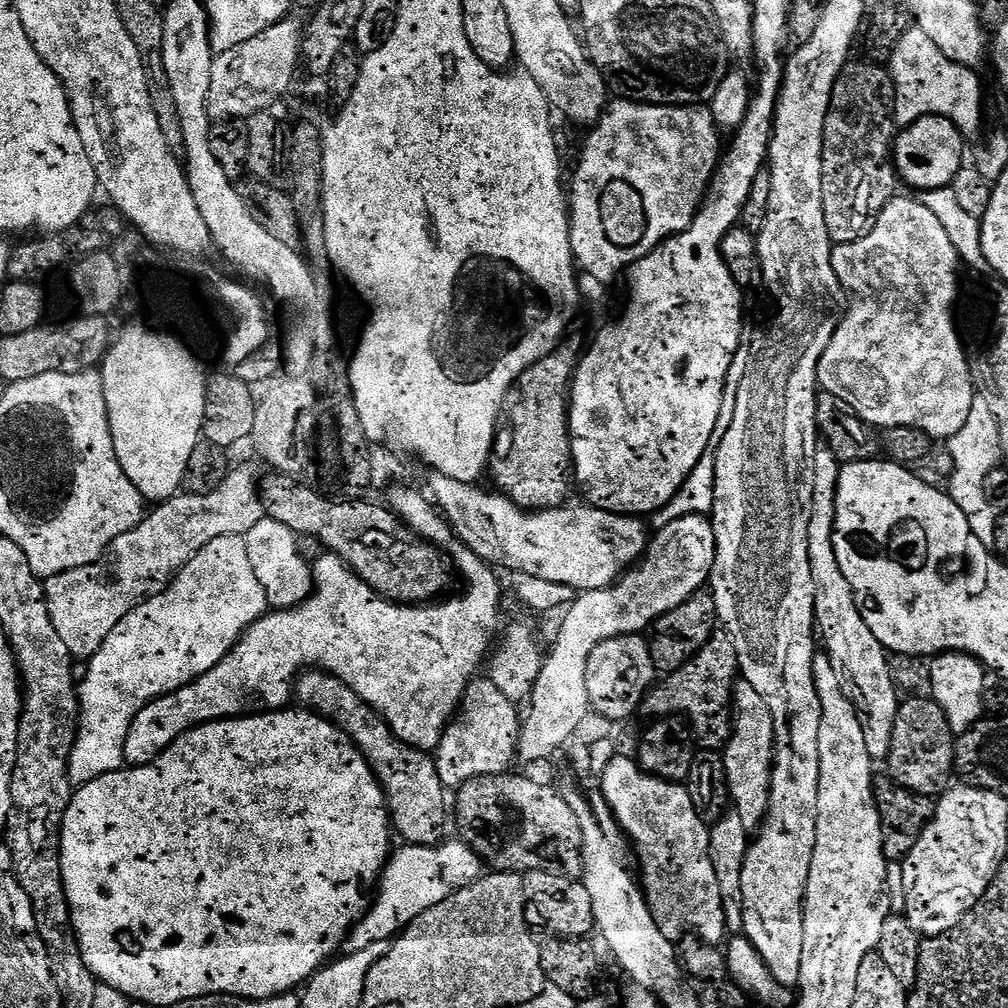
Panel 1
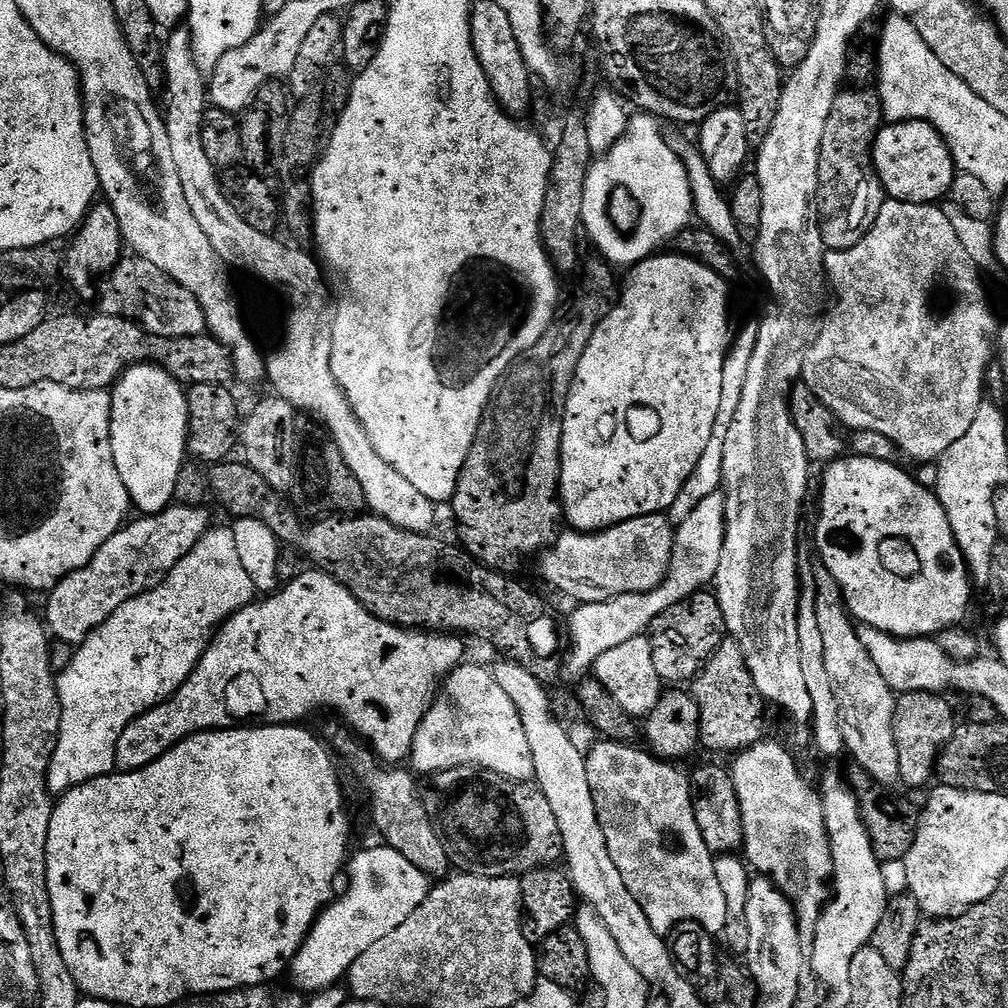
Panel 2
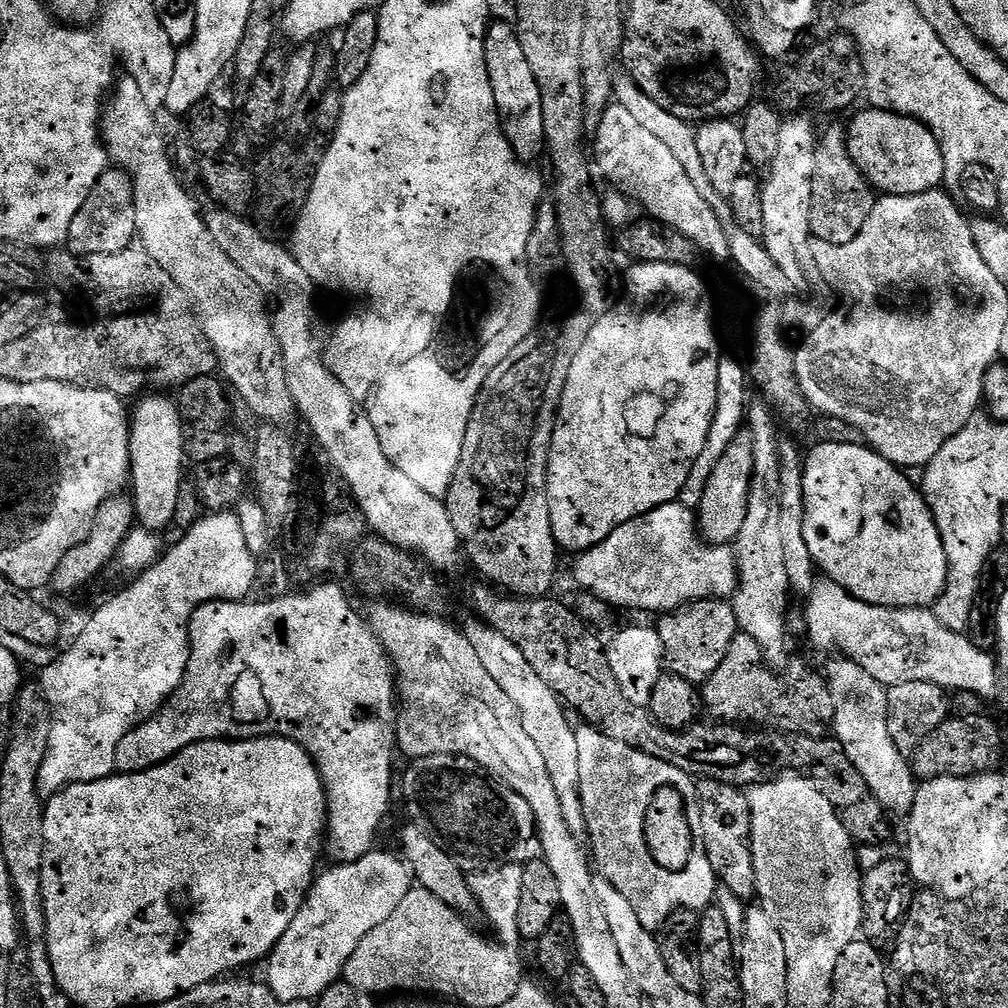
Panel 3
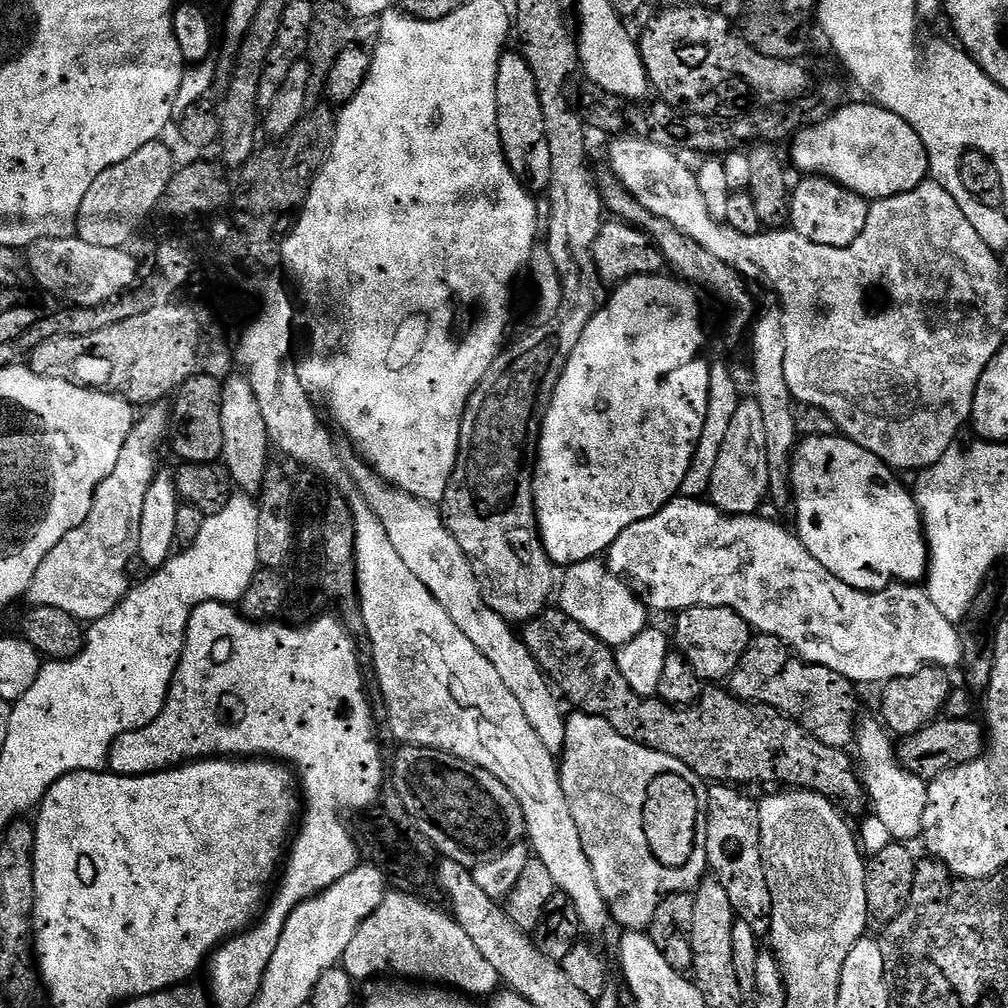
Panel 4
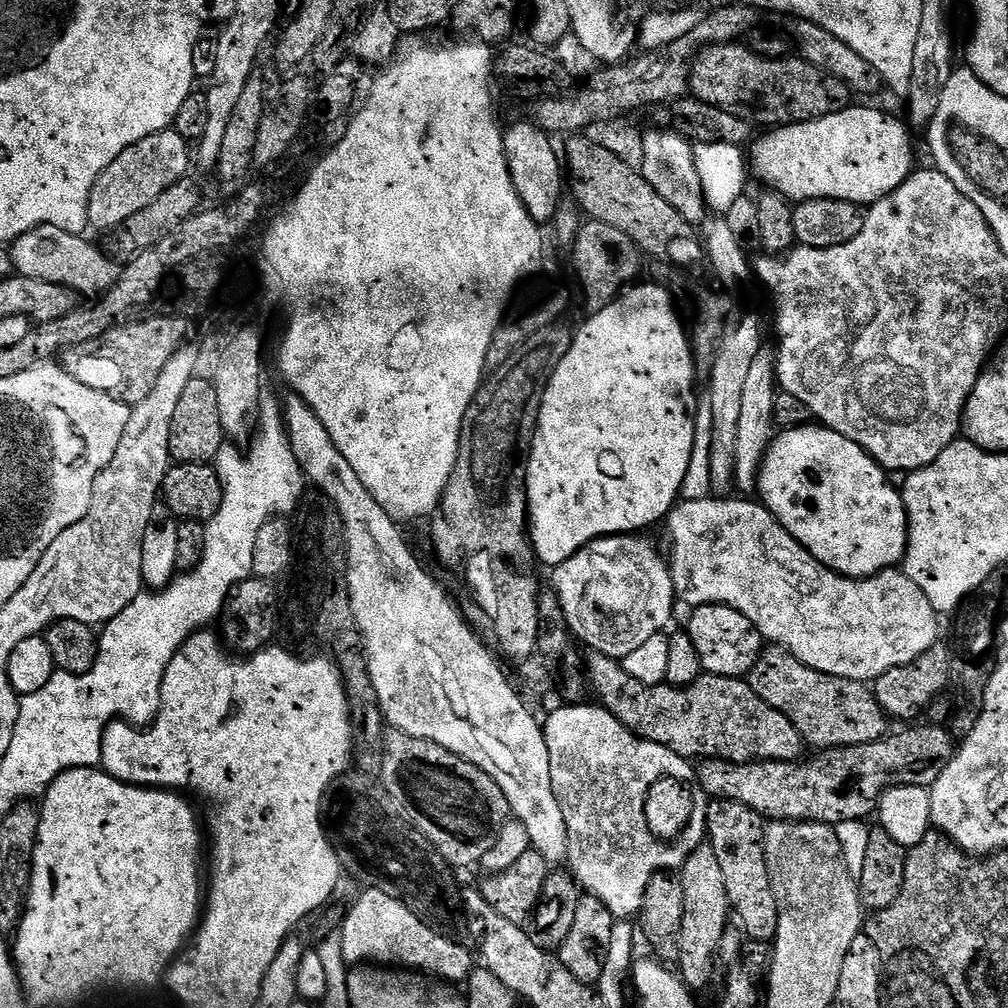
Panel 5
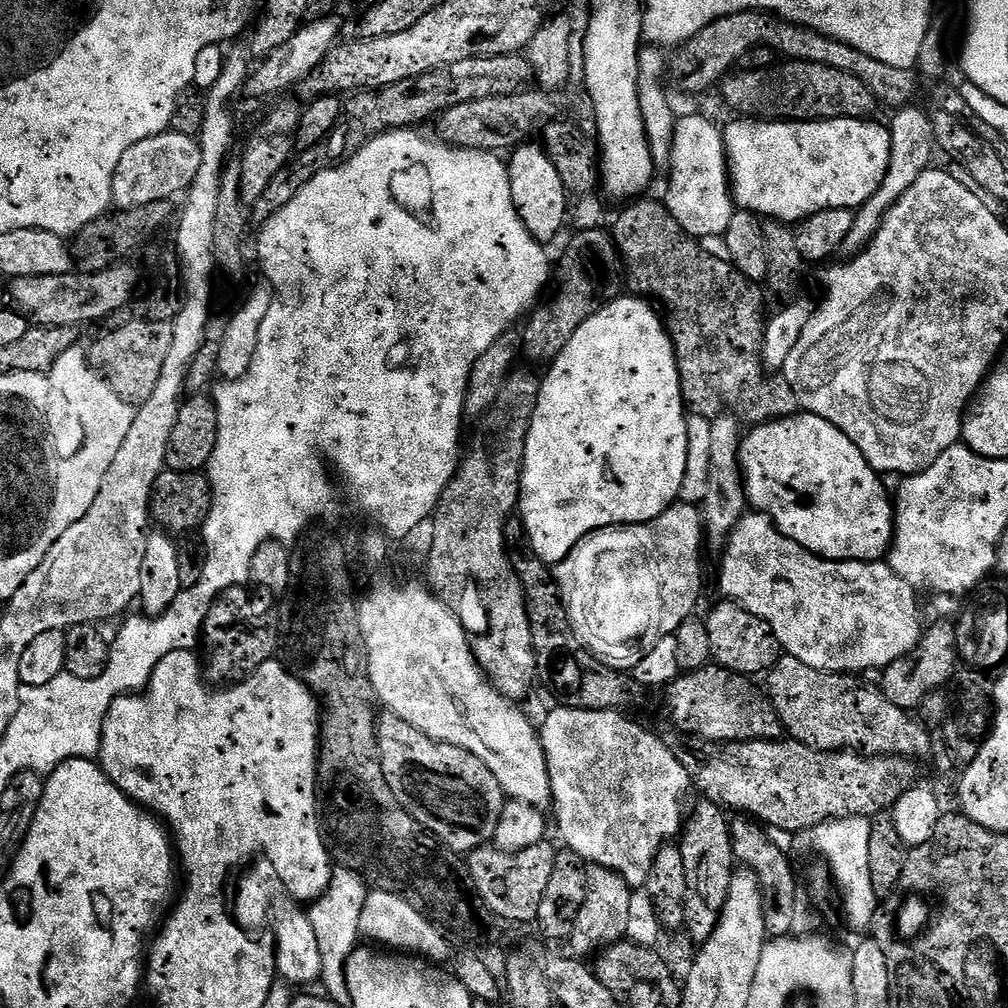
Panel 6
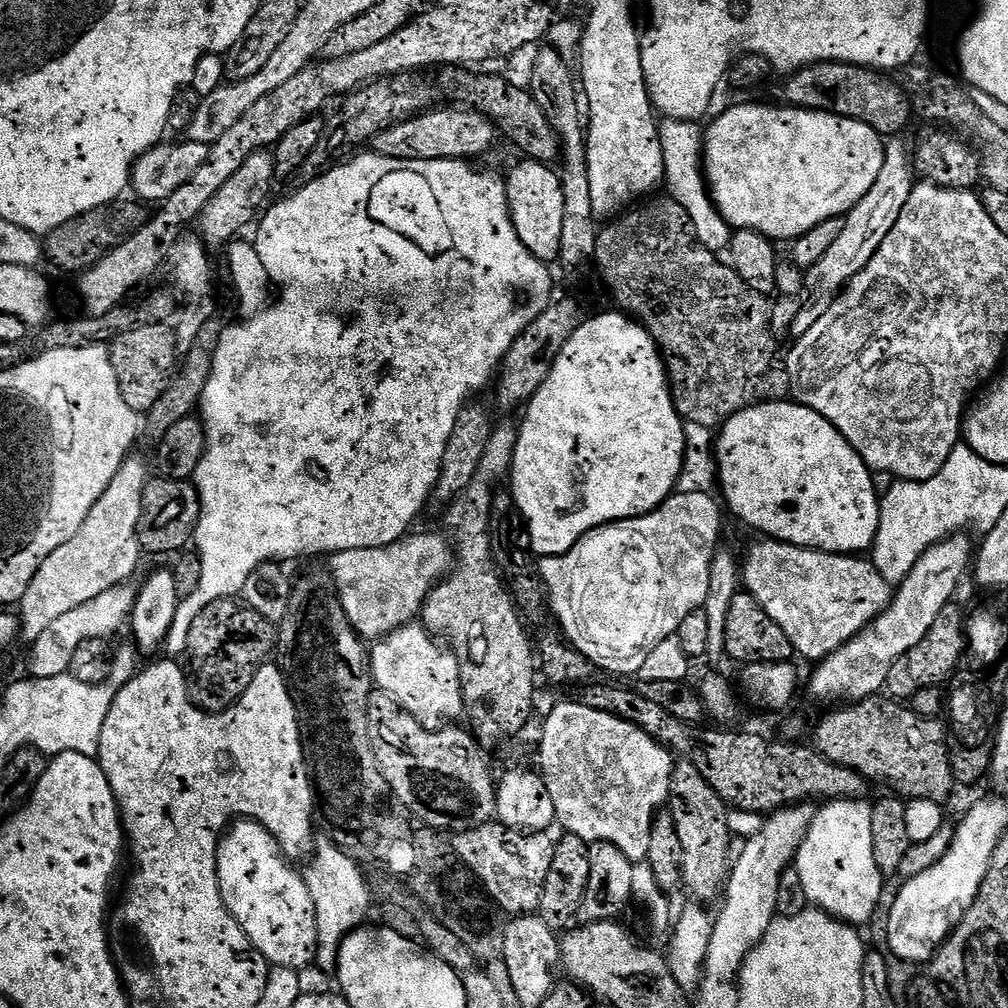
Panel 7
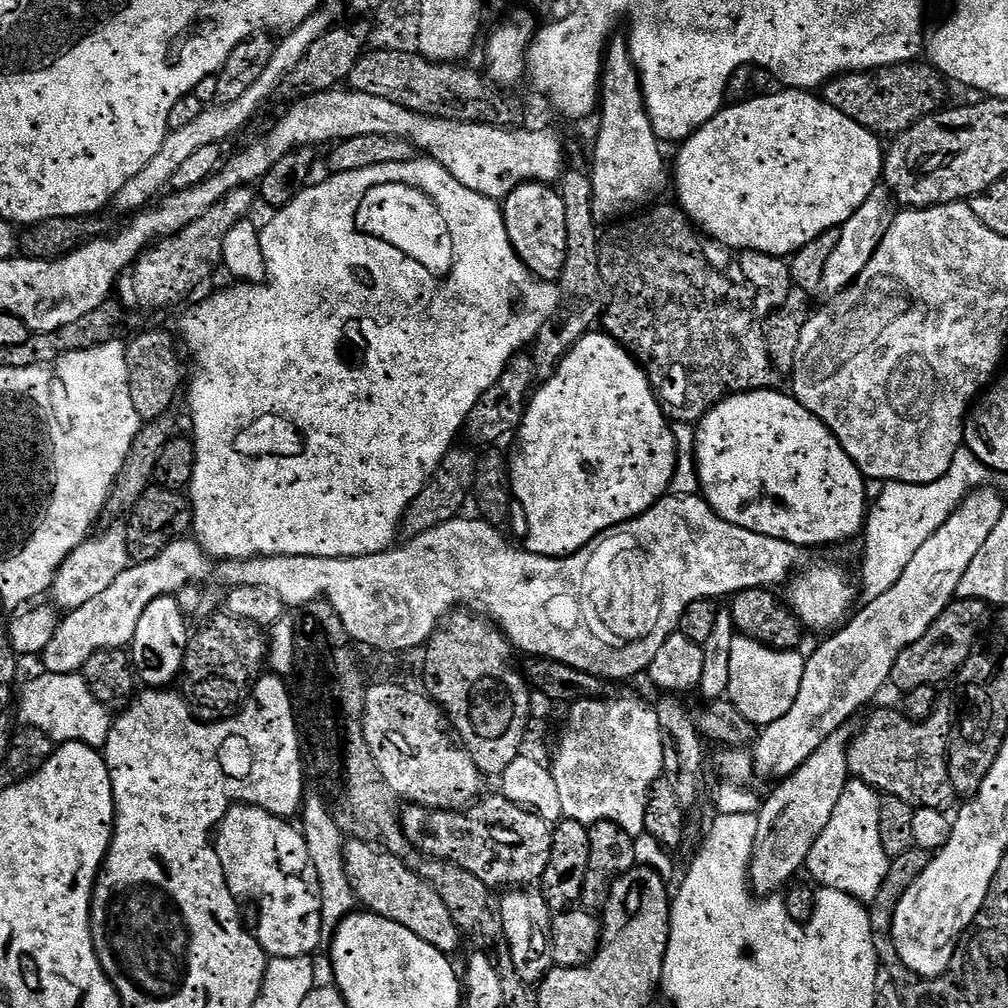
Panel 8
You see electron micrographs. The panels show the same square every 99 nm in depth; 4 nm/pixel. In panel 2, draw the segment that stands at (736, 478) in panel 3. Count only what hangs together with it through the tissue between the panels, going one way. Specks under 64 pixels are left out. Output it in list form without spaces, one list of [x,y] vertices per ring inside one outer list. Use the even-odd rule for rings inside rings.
[[[721,491],[710,493],[690,512],[686,520],[677,523],[673,533],[671,562],[668,572],[653,591],[631,592],[615,596],[600,603],[576,606],[570,618],[570,636],[573,644],[565,657],[564,670],[574,680],[585,677],[598,658],[630,638],[643,635],[657,617],[670,606],[688,600],[694,593],[705,589],[715,581],[718,563],[721,561],[722,546],[725,544],[725,500]]]

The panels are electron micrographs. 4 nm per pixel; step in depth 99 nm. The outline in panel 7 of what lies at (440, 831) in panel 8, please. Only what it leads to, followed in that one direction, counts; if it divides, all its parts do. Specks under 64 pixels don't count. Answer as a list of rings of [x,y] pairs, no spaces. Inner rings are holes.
[[[493,822],[483,824],[480,828],[471,828],[468,832],[457,832],[450,843],[458,858],[471,870],[473,876],[482,885],[483,891],[490,897],[493,905],[501,913],[509,912],[509,917],[531,916],[540,911],[540,895],[546,882],[546,874],[550,874],[550,862],[554,862],[556,849],[553,837],[548,832],[518,832],[515,828],[507,828],[505,824]]]

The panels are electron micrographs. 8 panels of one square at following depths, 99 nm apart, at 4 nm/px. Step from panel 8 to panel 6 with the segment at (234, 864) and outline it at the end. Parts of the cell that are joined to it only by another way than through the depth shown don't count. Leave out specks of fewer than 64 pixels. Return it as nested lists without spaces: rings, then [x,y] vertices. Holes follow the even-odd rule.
[[[270,866],[263,867],[249,867],[243,873],[245,876],[241,878],[240,885],[236,888],[234,919],[241,928],[256,930],[252,928],[262,927],[267,922],[268,915],[272,915],[272,928],[276,931],[274,947],[279,979],[289,986],[312,983],[315,985],[322,974],[322,954],[318,954],[318,937],[314,934],[314,926],[310,926],[307,911],[295,899],[287,900],[284,897],[285,885],[274,869]]]

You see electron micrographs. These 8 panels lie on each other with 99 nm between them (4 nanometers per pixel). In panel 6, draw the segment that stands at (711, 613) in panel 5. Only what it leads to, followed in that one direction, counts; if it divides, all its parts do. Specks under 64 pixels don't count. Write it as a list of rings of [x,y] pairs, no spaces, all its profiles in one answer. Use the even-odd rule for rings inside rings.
[[[720,602],[712,608],[712,613],[706,616],[708,625],[708,634],[710,636],[710,650],[712,651],[712,660],[720,667],[738,673],[739,676],[756,678],[756,675],[766,674],[780,661],[782,649],[778,638],[770,630],[770,626],[762,618],[750,614],[740,604],[731,602]]]

